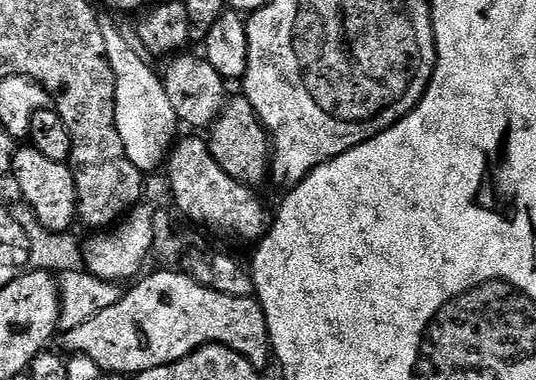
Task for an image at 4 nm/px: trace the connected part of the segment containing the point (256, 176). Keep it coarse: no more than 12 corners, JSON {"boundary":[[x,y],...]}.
{"boundary":[[228,97],[205,138],[250,188],[269,178],[269,135],[249,100]]}

